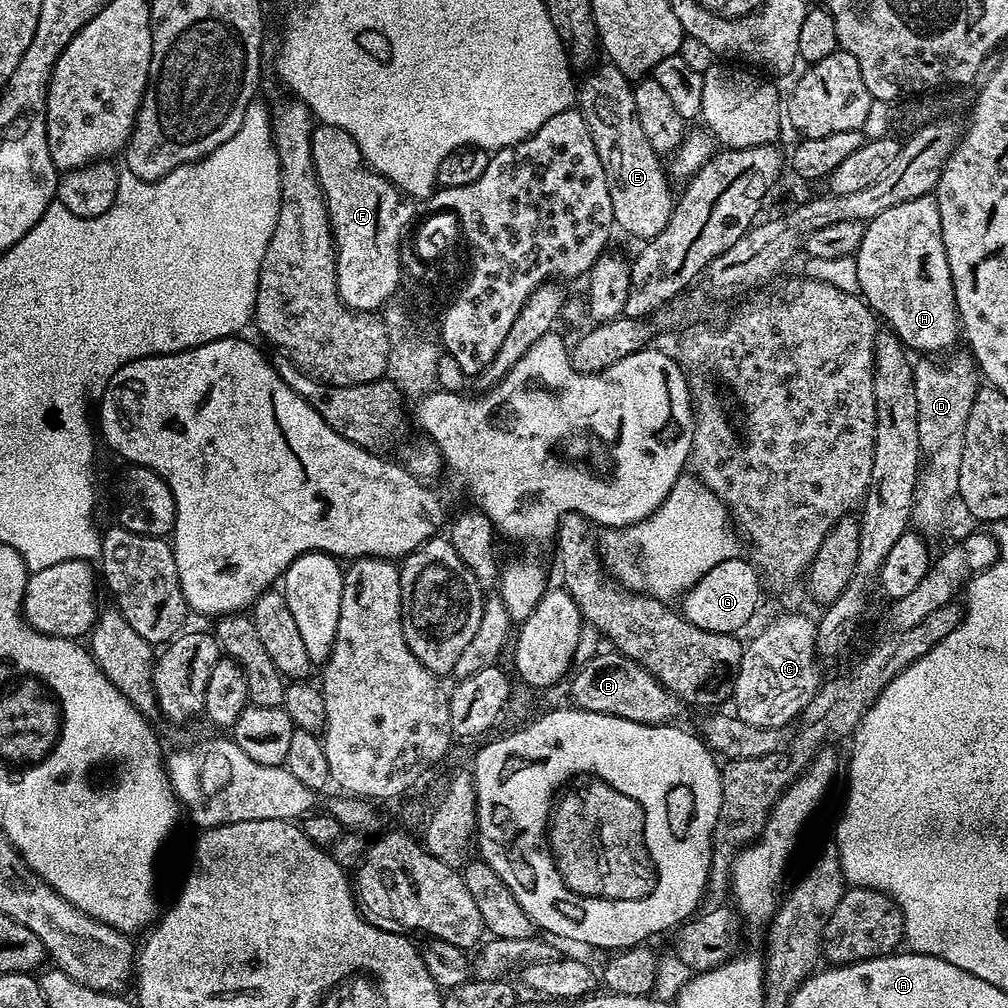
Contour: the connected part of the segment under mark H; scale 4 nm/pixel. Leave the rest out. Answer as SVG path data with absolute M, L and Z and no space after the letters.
M931 195L890 206L890 210L882 210L882 214L867 221L864 224L864 237L854 253L854 259L860 283L859 295L883 323L885 320L889 324L887 327L895 333L905 349L920 352L916 354L936 354L939 348L951 342L952 331L958 328L956 295L950 262L946 258L946 246L942 242L938 206Z

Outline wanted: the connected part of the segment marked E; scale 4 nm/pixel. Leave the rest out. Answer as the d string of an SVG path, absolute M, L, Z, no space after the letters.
M604 62L604 65L581 88L579 85L578 110L590 126L592 141L602 162L602 170L606 170L615 227L637 236L637 241L643 242L654 239L658 234L662 234L662 230L666 230L666 222L670 222L670 214L674 207L674 192L672 196L673 185L670 183L665 161L664 164L660 161L663 160L661 153L654 151L650 142L646 142L646 134L642 134L642 126L638 126L638 118L634 110L633 87L633 81L625 76L622 70L615 68L611 62Z

